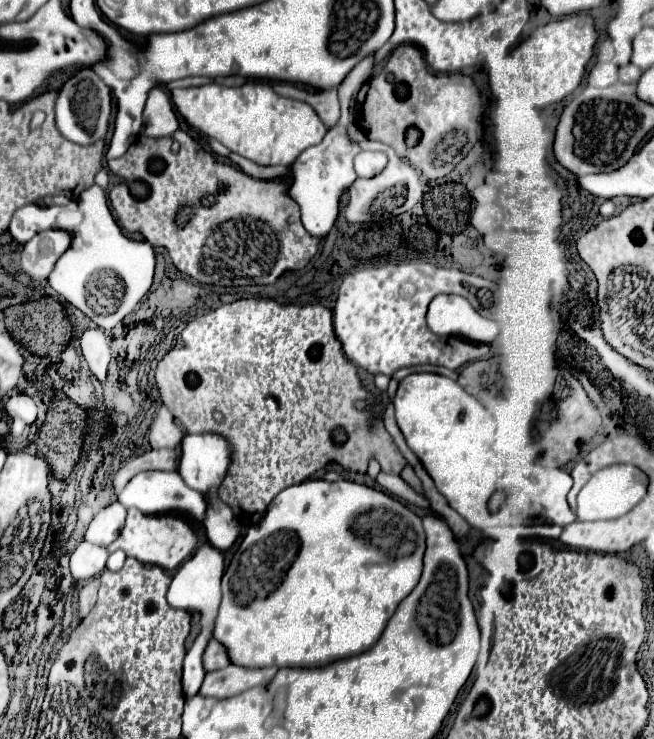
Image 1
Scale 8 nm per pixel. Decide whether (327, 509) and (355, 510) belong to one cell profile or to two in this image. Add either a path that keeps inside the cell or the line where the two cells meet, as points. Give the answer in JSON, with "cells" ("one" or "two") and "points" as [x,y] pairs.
{"cells":"one","points":[[341,509]]}

